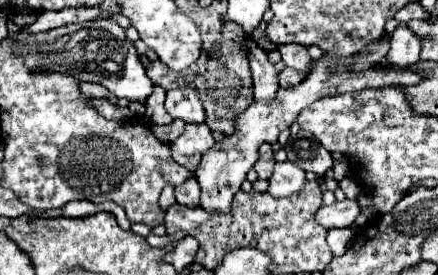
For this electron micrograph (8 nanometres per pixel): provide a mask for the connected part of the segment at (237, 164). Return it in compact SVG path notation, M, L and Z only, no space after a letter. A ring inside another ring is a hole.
M323 55L319 61L313 63L311 73L305 77L303 83L289 87L289 89L279 89L277 97L271 101L253 101L247 111L243 111L235 119L235 133L225 135L221 141L217 141L211 149L203 153L203 159L199 167L195 169L195 177L201 185L201 207L207 211L227 211L231 209L231 201L235 193L241 189L241 183L247 177L247 171L255 165L259 157L259 145L263 143L277 143L277 137L283 129L291 127L291 123L297 119L299 111L313 101L329 95L339 95L339 93L353 93L353 91L363 91L363 89L379 89L379 87L389 87L389 85L411 85L419 83L419 71L403 71L403 69L363 69L363 71L343 71L343 73L329 73L329 65L337 63L337 55Z

